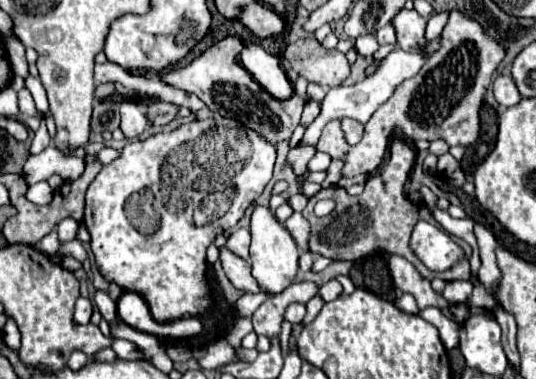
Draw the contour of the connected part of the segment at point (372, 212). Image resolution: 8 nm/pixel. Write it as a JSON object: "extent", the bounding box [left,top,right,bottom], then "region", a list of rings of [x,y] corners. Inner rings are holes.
{"extent":[303,137,469,281],"region":[[[395,137],[389,145],[389,161],[381,167],[379,175],[373,175],[365,183],[365,191],[361,195],[349,197],[339,187],[321,189],[317,195],[313,195],[303,211],[305,219],[311,223],[311,239],[309,239],[311,251],[317,255],[331,257],[331,259],[351,259],[351,261],[367,257],[375,251],[389,253],[389,255],[395,253],[395,255],[401,255],[407,261],[411,261],[415,265],[415,269],[429,281],[435,277],[441,277],[445,281],[469,279],[469,261],[461,261],[449,271],[435,273],[435,271],[425,269],[425,265],[409,249],[409,235],[419,219],[437,225],[437,221],[431,219],[433,217],[431,211],[423,203],[413,203],[407,197],[405,185],[407,185],[407,179],[409,179],[409,173],[411,173],[414,163],[415,149],[413,149],[413,145],[407,143],[403,137]],[[319,199],[335,199],[335,203],[337,203],[337,207],[327,217],[321,217],[321,219],[315,217],[315,213],[313,213],[313,207]]]}

